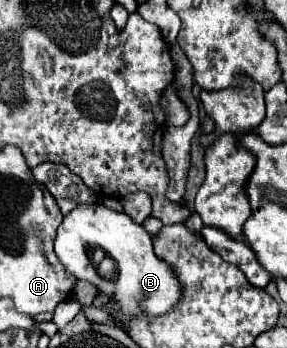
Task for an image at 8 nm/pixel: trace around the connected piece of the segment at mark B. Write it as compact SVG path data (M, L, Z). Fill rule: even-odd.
M94 202L90 206L76 206L72 210L72 214L64 216L64 220L58 228L54 252L56 252L58 260L62 262L62 266L72 276L76 276L78 280L90 282L92 286L98 288L100 294L110 296L110 302L116 304L120 314L126 318L134 318L136 314L160 316L160 314L174 310L180 304L182 286L180 286L180 280L176 278L176 272L172 270L172 266L168 266L168 262L160 260L154 254L152 236L140 224L132 222L132 218L128 218L128 214L124 214L124 212L114 212L98 202Z

